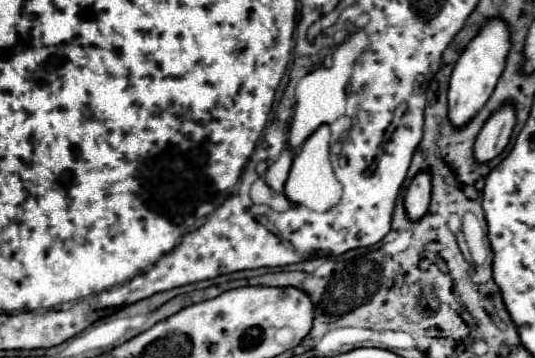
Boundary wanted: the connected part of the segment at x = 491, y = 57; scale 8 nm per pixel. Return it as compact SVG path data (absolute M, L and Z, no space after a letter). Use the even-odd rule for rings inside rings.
M489 18L481 26L479 34L467 44L451 74L447 100L449 100L449 118L451 122L455 122L455 126L465 126L485 106L487 98L495 90L499 76L503 74L509 50L511 50L511 34L507 24L503 22L503 18Z

